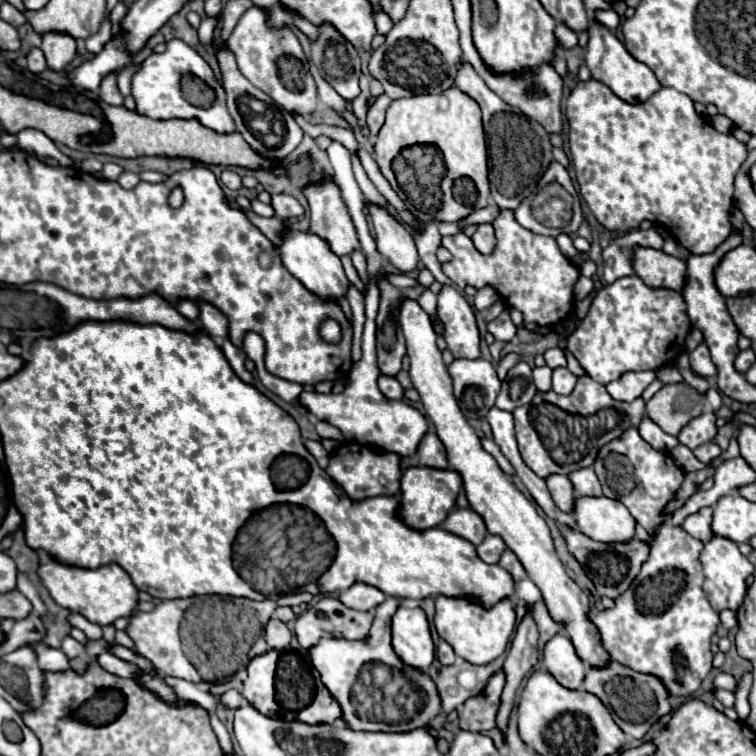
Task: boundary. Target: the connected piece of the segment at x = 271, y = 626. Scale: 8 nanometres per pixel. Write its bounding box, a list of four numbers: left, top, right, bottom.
[266,617,290,651]

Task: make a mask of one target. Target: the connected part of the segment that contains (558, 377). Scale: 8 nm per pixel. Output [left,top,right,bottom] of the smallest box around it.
[552,369,576,395]

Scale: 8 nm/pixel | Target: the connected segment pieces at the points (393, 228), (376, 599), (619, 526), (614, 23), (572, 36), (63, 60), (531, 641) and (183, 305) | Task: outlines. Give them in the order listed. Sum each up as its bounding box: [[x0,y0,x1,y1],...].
[[368,203,418,273],[340,583,386,611],[574,497,634,543],[598,9,620,29],[554,25,578,49],[40,31,76,71],[498,613,538,733],[176,299,198,321]]

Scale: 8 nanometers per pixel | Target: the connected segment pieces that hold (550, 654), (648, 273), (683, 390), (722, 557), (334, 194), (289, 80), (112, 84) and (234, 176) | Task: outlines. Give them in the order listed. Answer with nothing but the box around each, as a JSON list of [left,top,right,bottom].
[[544,635,586,689],[632,247,686,291],[646,383,704,435],[700,537,754,613],[302,179,358,255],[228,7,318,115],[100,73,124,105],[220,169,242,189]]

